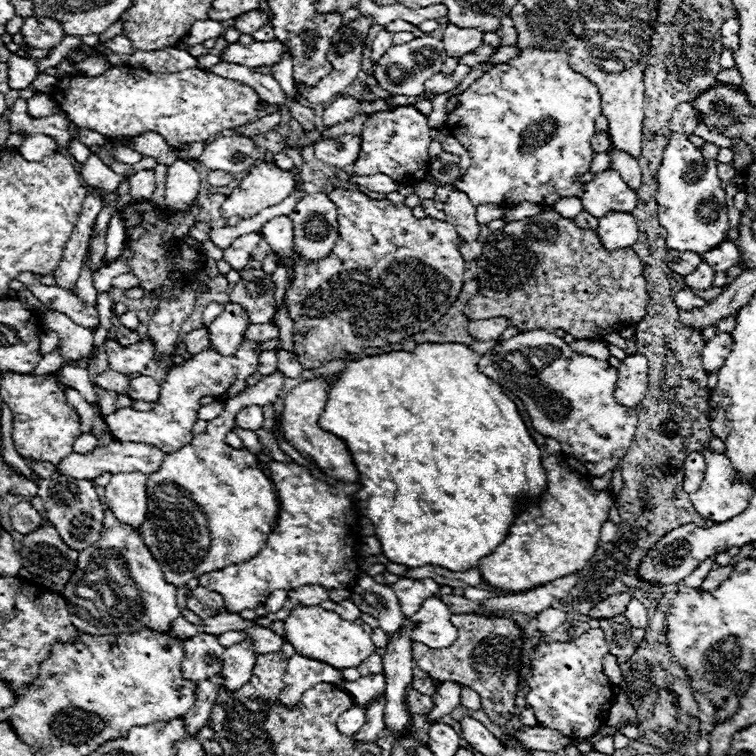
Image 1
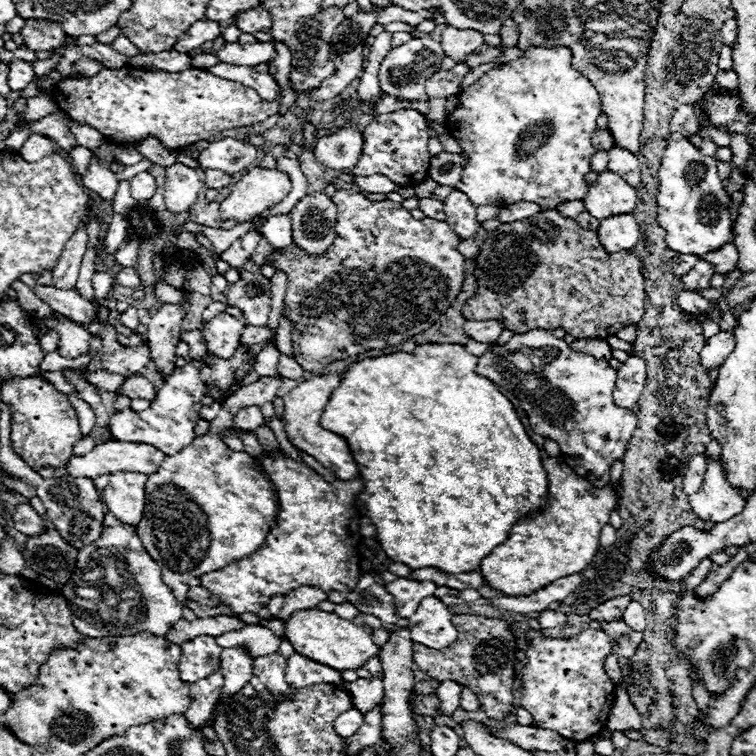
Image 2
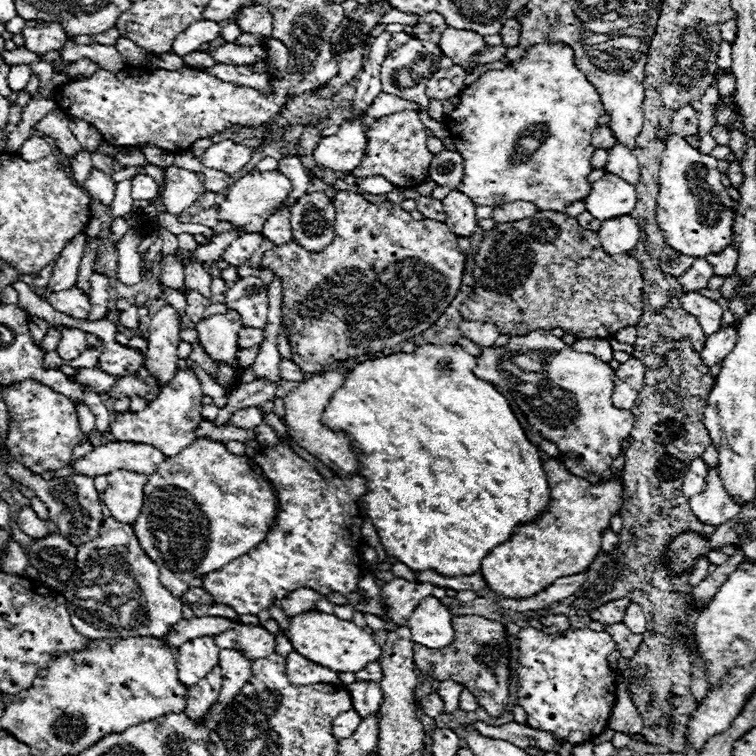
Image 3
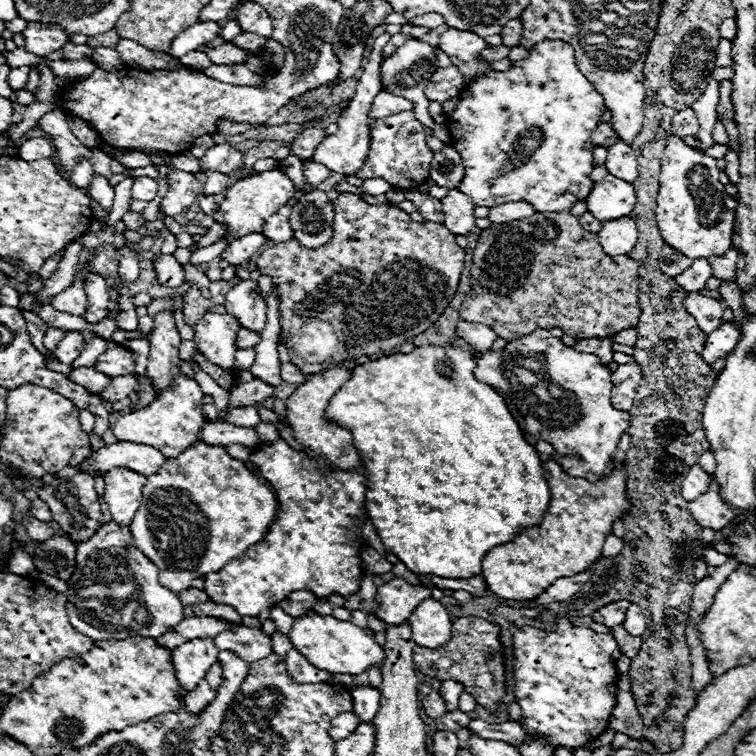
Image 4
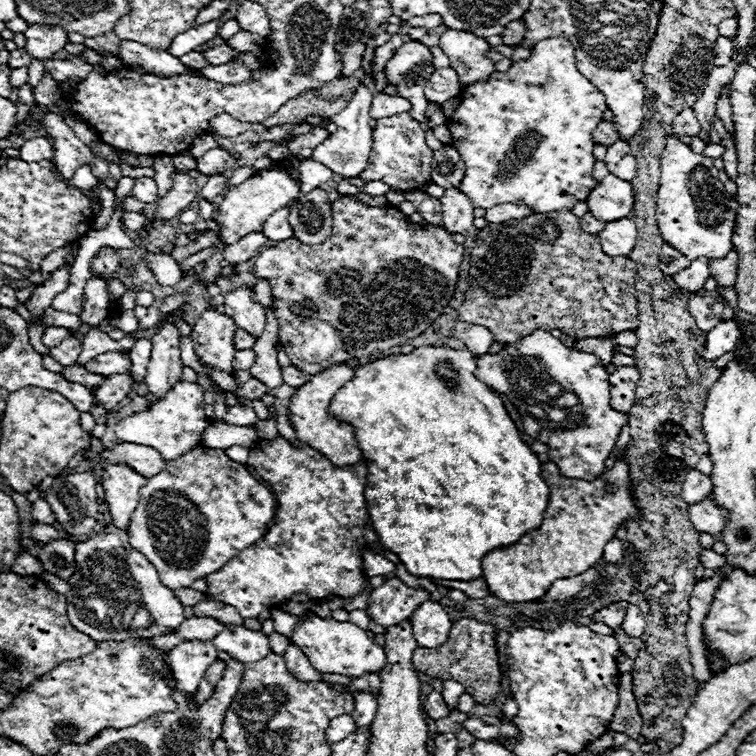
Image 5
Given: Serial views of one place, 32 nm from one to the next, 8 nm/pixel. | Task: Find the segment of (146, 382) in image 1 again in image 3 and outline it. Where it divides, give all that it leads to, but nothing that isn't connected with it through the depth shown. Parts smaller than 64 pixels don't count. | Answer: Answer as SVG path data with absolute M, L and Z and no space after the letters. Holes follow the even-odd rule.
M122 376L122 378L118 378L118 384L114 384L114 388L110 392L106 392L106 394L118 400L118 398L124 398L124 396L128 396L128 398L130 396L144 396L146 392L148 392L148 388L140 378Z

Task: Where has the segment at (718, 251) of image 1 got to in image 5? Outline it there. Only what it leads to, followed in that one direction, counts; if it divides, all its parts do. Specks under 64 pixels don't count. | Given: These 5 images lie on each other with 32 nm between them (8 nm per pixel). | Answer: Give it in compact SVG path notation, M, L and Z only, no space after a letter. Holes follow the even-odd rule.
M728 252L724 260L710 260L710 276L718 282L718 288L730 288L736 284L738 272L738 254Z

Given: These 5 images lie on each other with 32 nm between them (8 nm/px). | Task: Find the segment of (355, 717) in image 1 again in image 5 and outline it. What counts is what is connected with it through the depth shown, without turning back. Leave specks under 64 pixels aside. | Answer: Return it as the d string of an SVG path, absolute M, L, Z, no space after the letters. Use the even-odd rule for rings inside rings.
M342 714L330 722L330 728L326 728L326 740L330 740L330 744L336 744L338 740L344 740L348 734L352 734L354 728L356 726L354 726L352 716Z

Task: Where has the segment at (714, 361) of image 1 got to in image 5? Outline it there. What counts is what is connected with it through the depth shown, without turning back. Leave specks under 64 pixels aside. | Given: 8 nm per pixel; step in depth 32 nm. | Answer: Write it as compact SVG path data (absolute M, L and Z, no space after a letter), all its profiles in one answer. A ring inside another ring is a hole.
M722 320L722 324L714 326L706 334L706 348L704 348L704 358L706 360L716 360L722 354L730 352L736 348L740 338L740 328L736 320Z

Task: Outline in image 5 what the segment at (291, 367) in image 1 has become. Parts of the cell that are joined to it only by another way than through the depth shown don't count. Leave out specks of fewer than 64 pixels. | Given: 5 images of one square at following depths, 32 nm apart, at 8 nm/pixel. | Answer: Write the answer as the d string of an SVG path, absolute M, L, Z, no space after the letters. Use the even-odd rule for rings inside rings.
M288 366L288 368L282 368L282 378L284 378L284 382L286 382L288 386L292 386L292 388L300 388L300 386L304 386L304 384L308 382L310 376L302 374L302 372L296 370L294 366Z

